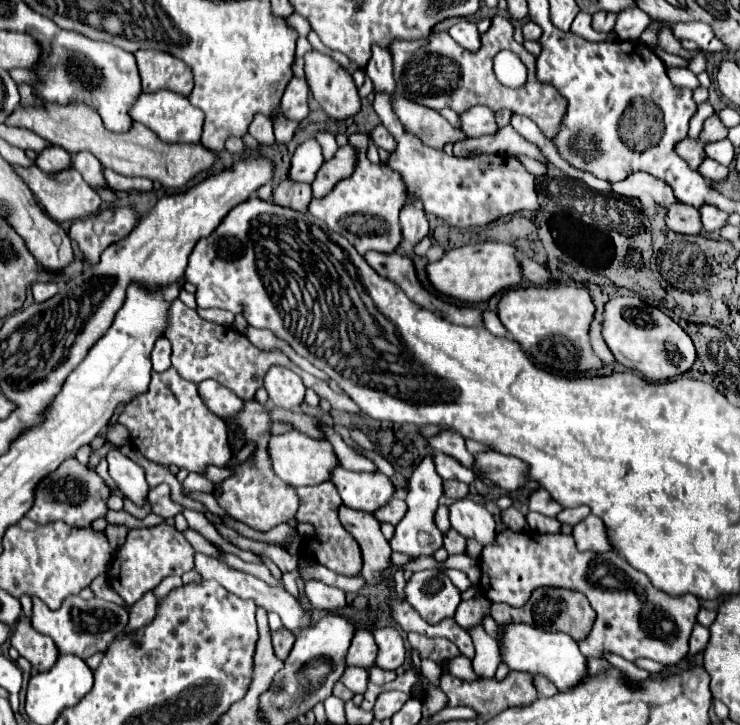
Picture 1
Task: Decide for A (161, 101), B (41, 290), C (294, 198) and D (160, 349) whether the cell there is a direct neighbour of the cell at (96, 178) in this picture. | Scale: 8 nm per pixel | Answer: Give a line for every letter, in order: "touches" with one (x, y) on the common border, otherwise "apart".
A: apart
B: apart
C: apart
D: apart

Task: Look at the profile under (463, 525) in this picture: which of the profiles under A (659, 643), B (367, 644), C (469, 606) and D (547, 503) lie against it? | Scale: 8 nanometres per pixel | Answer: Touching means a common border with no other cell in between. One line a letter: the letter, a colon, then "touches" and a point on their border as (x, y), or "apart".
A: touches (493, 542)
B: apart
C: apart
D: apart

